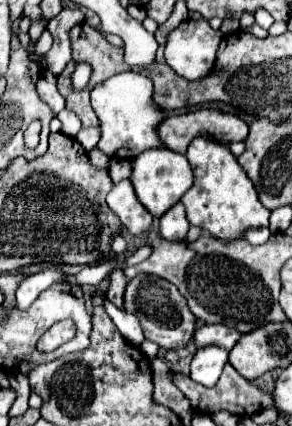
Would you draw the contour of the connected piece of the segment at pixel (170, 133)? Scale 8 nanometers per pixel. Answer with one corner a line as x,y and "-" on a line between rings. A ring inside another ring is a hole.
193,110
179,116
169,116
161,122
157,134
161,142
173,150
173,152
185,152
193,138
203,136
209,140
215,140
219,144
231,144
231,142
243,142
247,138
249,126
227,112
219,110

